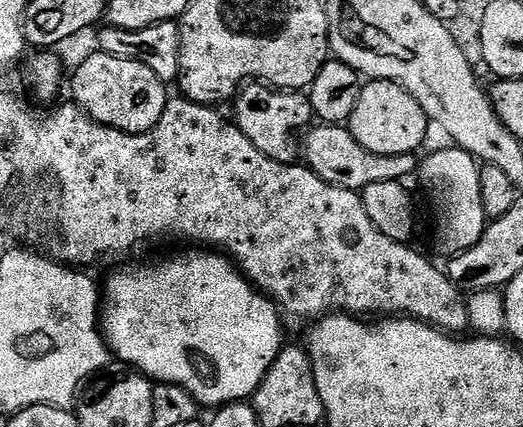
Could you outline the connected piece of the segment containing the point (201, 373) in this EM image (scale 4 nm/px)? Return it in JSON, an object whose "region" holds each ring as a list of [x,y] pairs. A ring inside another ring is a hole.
{"region":[[[189,250],[182,256],[169,256],[158,264],[137,264],[134,268],[125,268],[117,272],[106,284],[103,284],[103,307],[99,312],[99,323],[109,345],[109,351],[117,356],[123,363],[129,364],[130,369],[142,372],[150,380],[158,384],[178,384],[183,390],[190,392],[197,399],[198,404],[209,410],[216,410],[227,404],[239,404],[248,401],[257,392],[257,387],[263,382],[267,370],[275,362],[275,358],[281,353],[283,341],[281,341],[282,313],[276,304],[268,296],[257,291],[240,271],[235,267],[228,256],[216,250]]]}

